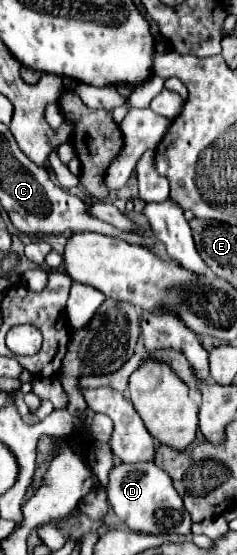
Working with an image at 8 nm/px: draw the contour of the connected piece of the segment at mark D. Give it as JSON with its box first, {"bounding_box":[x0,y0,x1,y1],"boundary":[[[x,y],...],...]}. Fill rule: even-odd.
{"bounding_box":[107,462,191,534],"boundary":[[[153,462],[119,464],[109,472],[107,498],[121,522],[135,532],[147,534],[191,534],[191,516],[183,506],[179,492],[173,488],[171,478]]]}

